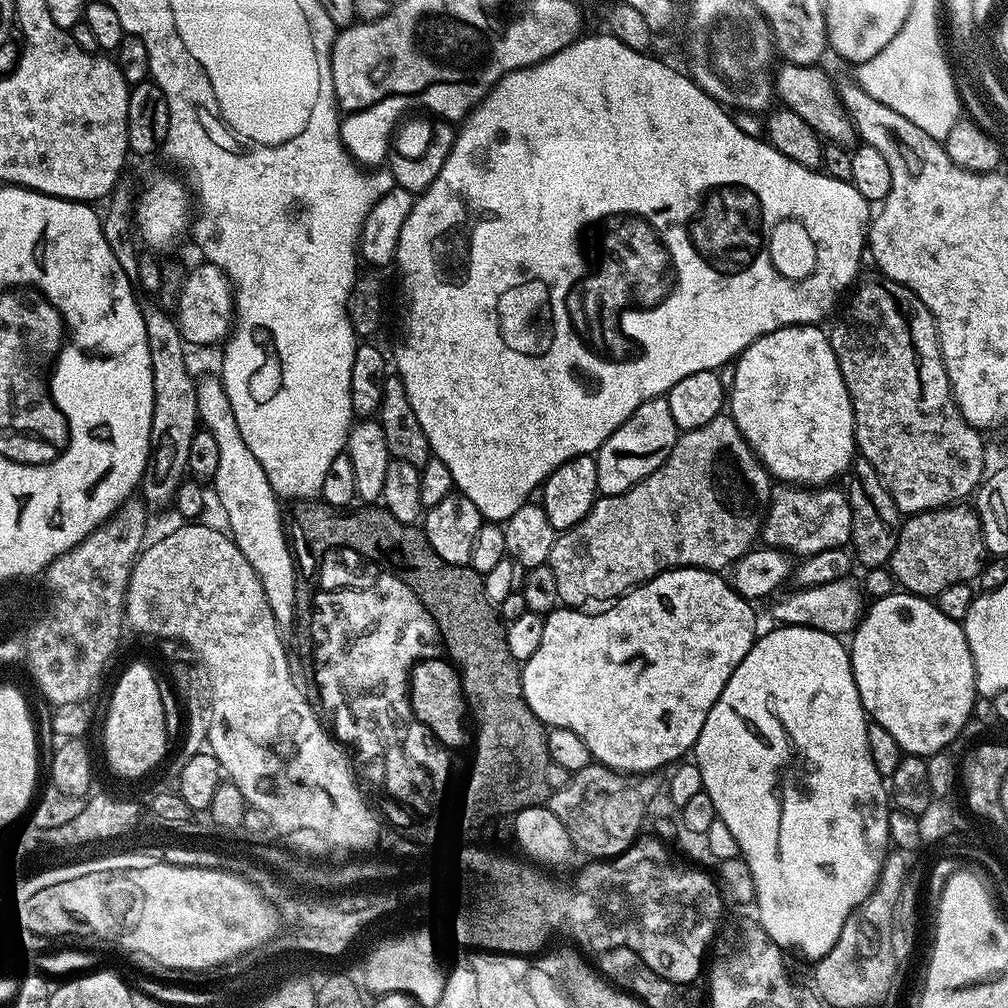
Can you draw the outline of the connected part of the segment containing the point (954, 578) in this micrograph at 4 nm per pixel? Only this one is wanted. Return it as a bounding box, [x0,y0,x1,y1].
[887,502,985,598]

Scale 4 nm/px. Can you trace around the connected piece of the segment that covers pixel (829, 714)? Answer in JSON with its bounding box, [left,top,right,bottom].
[694,626,890,962]

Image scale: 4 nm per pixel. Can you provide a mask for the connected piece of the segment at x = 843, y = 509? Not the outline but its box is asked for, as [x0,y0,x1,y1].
[762,486,852,558]

